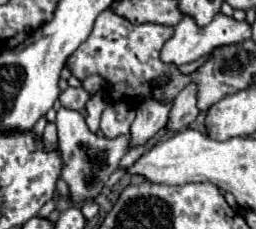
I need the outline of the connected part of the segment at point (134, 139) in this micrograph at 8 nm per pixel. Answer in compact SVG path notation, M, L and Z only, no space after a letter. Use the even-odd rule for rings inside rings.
M154 99L138 105L136 119L128 135L128 149L146 145L166 125L168 111L170 111L170 103L158 103Z

